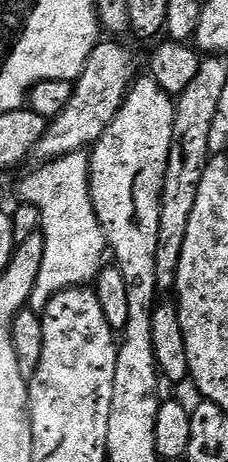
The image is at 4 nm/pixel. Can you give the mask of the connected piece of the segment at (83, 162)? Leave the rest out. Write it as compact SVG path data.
M75 151L57 159L50 159L39 164L37 171L32 171L20 183L20 199L25 203L33 203L40 210L40 226L44 236L44 256L42 269L38 269L38 281L34 281L34 289L28 298L27 306L40 313L44 306L58 293L71 287L83 287L91 284L100 274L105 262L106 240L104 226L98 221L98 213L94 207L90 189L90 159L84 151Z

